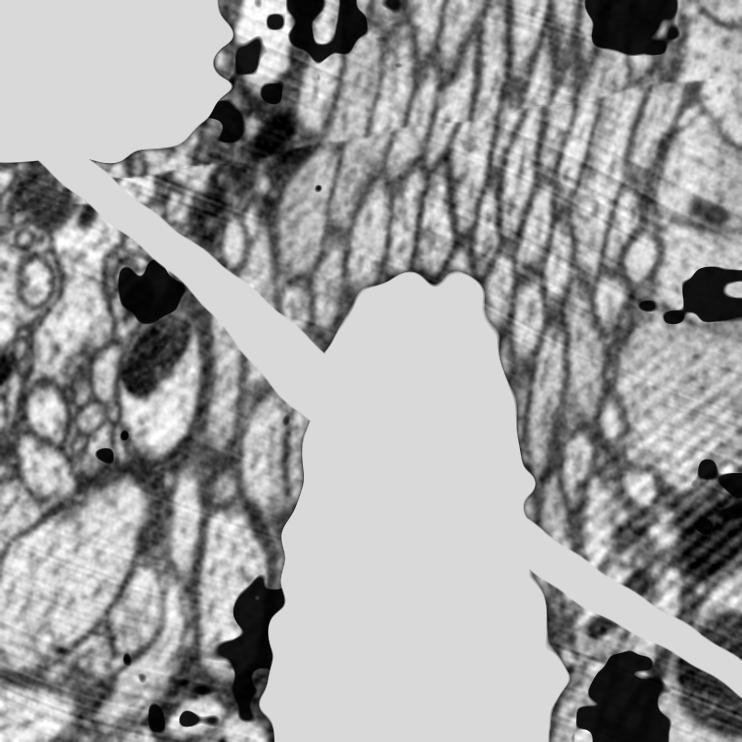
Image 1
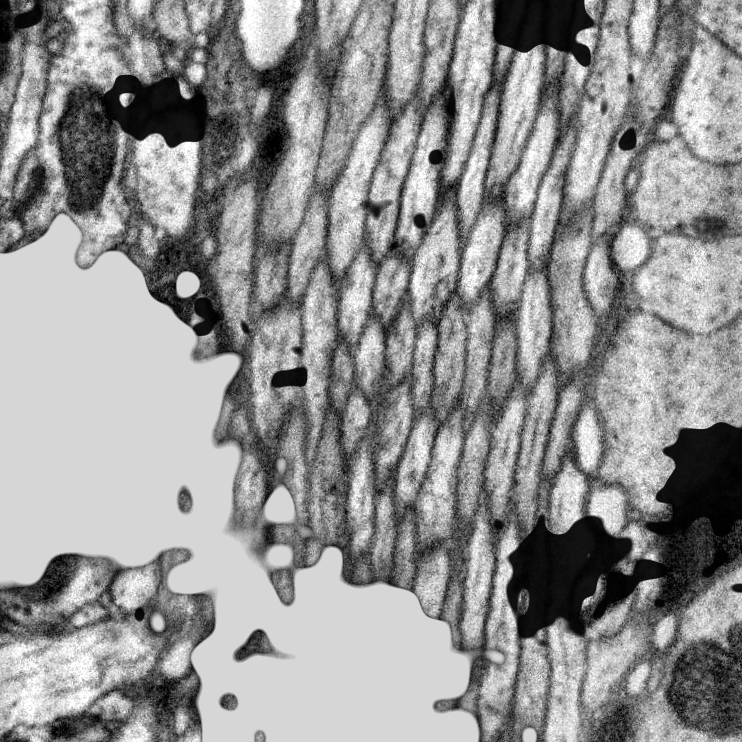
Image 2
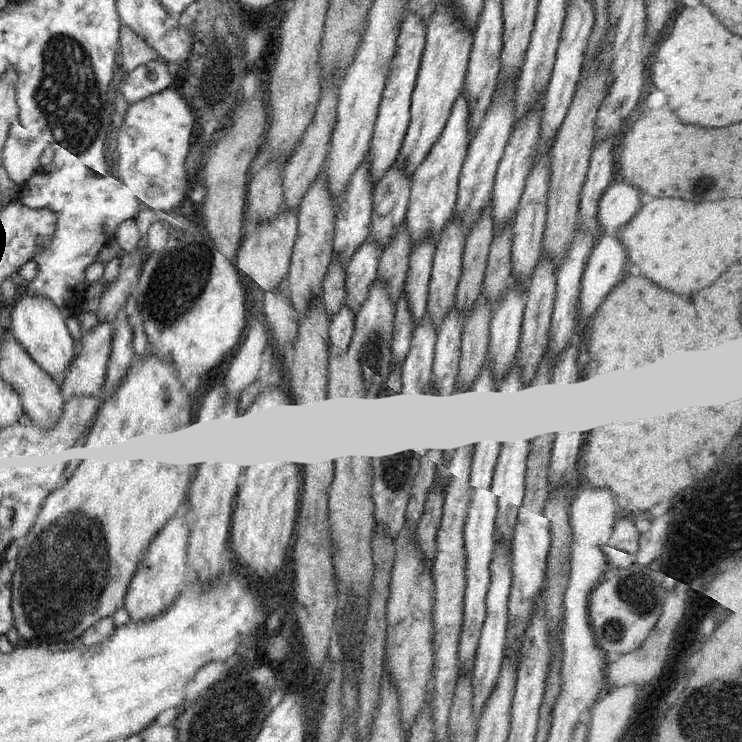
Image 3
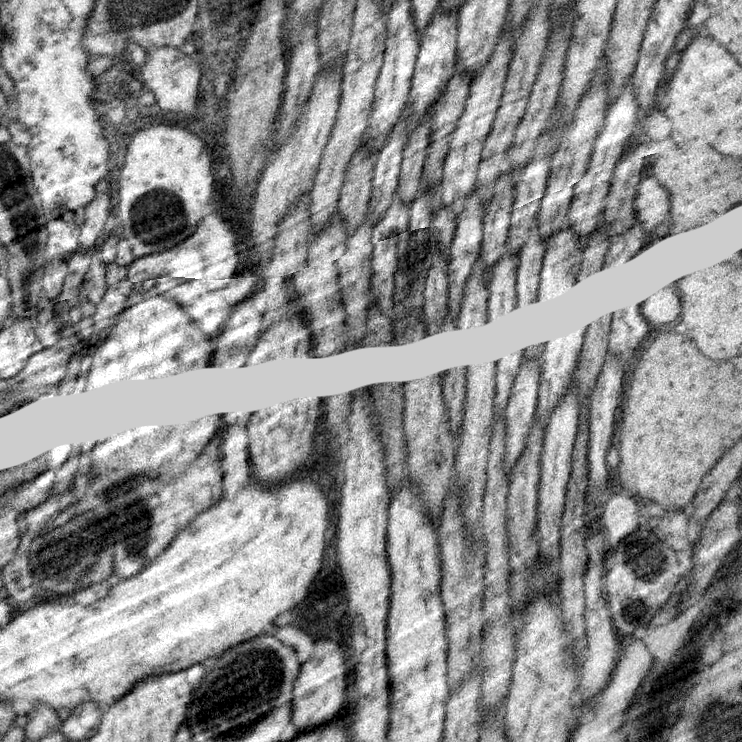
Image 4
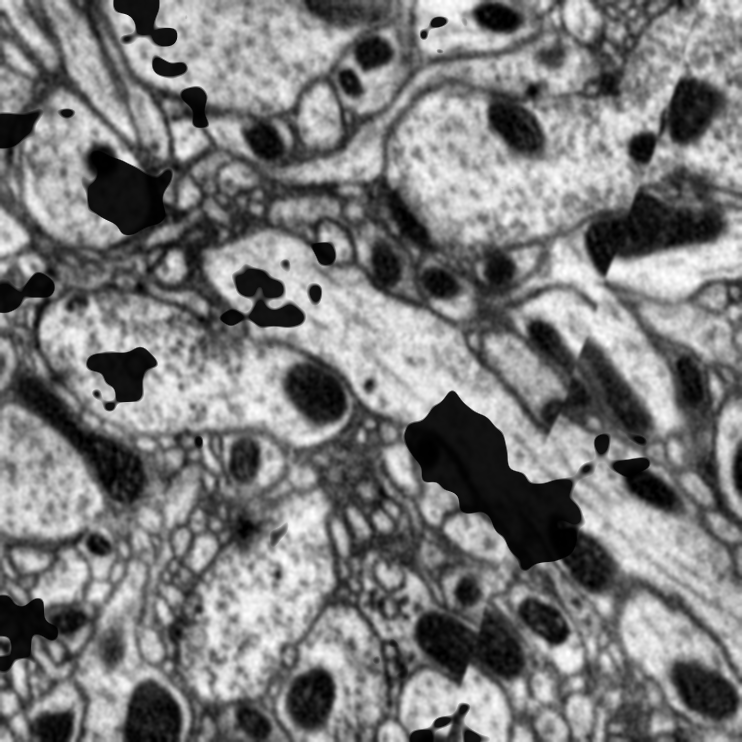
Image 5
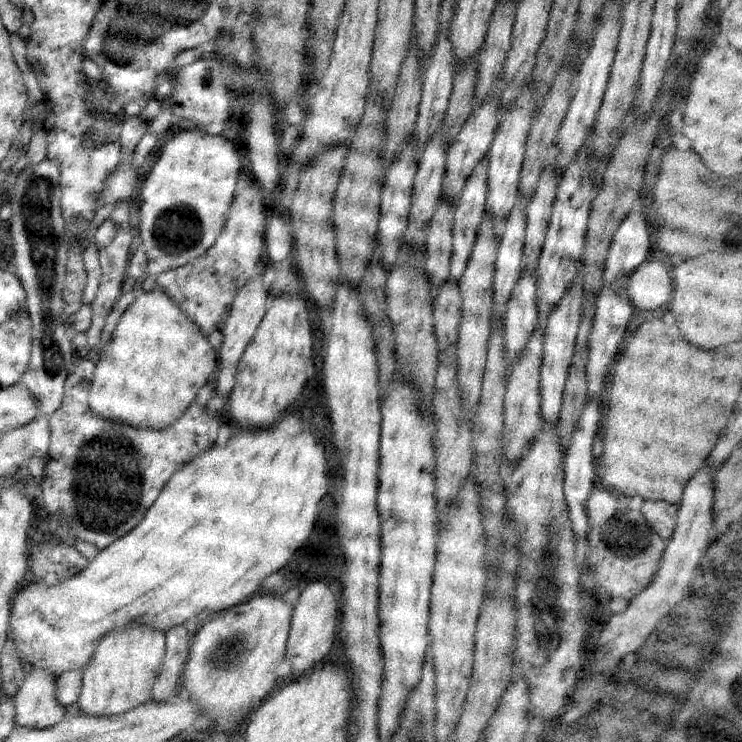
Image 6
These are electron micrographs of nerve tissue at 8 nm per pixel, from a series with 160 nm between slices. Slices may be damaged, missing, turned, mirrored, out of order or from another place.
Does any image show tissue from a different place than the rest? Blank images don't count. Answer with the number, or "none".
5

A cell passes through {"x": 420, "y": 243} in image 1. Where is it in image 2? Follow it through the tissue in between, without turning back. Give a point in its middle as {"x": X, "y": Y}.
{"x": 420, "y": 197}

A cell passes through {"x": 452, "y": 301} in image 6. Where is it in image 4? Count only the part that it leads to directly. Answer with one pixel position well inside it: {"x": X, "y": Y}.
{"x": 455, "y": 382}

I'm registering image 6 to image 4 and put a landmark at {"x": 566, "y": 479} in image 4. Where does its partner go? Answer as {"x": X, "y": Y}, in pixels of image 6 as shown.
{"x": 549, "y": 475}

